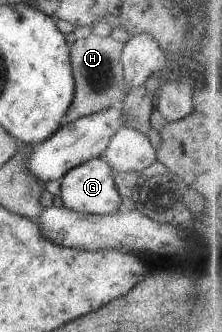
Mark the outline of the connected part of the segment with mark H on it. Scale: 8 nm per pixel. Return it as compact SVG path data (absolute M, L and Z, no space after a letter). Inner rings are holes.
M91 34L89 37L75 41L70 48L70 60L74 77L74 96L72 104L66 113L66 121L90 116L111 107L121 104L130 93L130 83L124 76L122 51L124 43L112 36L98 36Z

